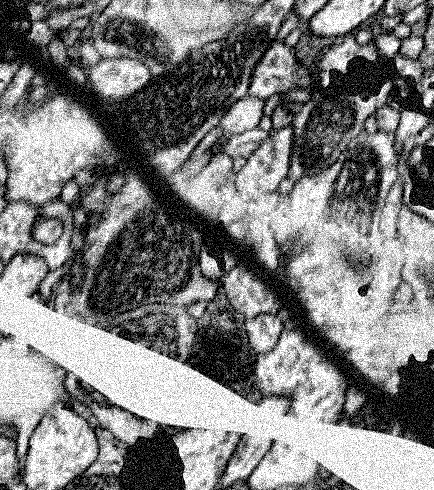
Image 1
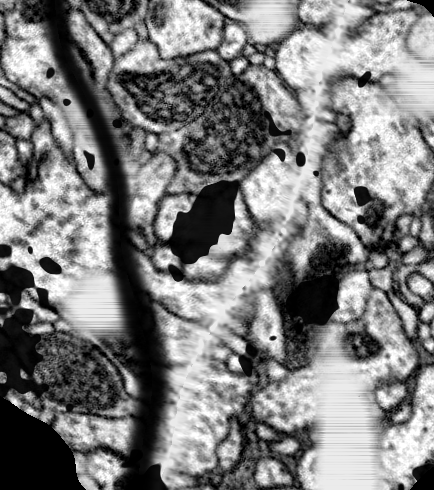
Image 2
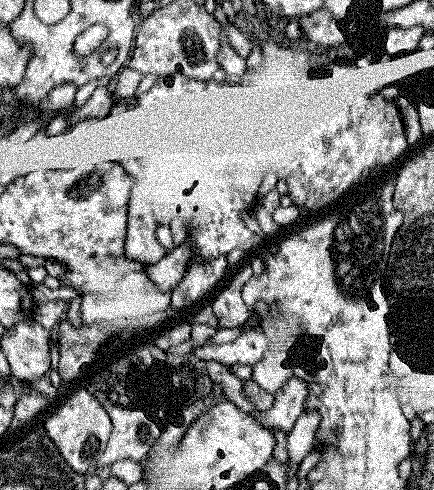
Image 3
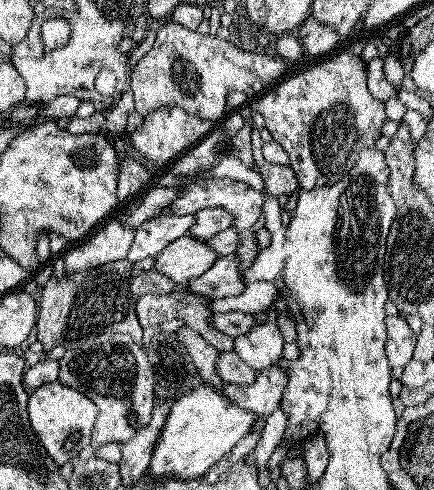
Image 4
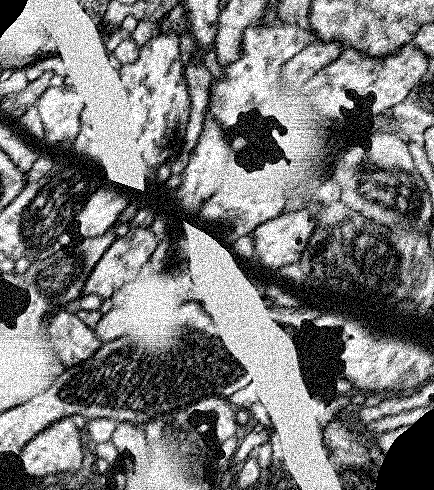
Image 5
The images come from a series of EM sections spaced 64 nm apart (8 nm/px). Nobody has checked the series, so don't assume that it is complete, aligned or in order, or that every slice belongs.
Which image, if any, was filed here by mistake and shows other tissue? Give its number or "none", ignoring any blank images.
none

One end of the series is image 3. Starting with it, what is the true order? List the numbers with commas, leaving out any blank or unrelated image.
3, 4, 2, 1, 5

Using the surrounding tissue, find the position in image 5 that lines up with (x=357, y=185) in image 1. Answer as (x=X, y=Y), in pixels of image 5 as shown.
(x=52, y=212)

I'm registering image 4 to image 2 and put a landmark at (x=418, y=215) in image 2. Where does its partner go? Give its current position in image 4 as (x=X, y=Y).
(x=56, y=121)

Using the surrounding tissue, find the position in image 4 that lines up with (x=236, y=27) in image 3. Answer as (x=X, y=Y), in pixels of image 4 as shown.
(x=228, y=51)

